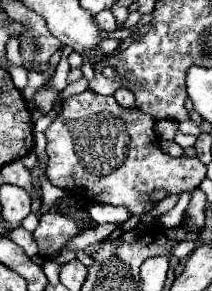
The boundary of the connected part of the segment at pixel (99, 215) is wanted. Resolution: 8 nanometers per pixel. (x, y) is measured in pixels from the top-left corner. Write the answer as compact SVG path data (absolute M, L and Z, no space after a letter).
M93 203L89 209L87 209L89 217L97 223L97 225L103 225L103 223L121 223L121 221L127 221L131 215L125 207L115 207L115 205L103 205L103 203Z

